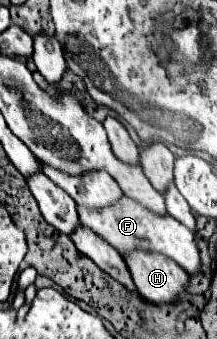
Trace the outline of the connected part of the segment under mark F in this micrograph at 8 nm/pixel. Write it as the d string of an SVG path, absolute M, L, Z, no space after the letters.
M123 195L115 205L103 207L103 209L87 209L83 205L77 205L79 221L81 225L97 231L107 243L111 243L117 251L127 251L133 247L145 247L149 251L161 251L163 255L169 255L175 259L189 275L197 273L201 263L199 263L199 251L195 245L195 235L191 229L181 225L177 219L171 215L157 215L143 205L139 205L135 199Z

